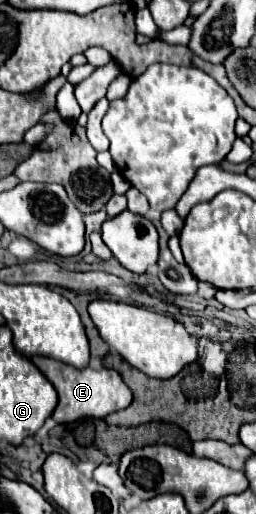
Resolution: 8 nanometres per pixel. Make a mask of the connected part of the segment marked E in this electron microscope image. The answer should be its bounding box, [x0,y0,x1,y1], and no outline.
[31,358,131,424]

